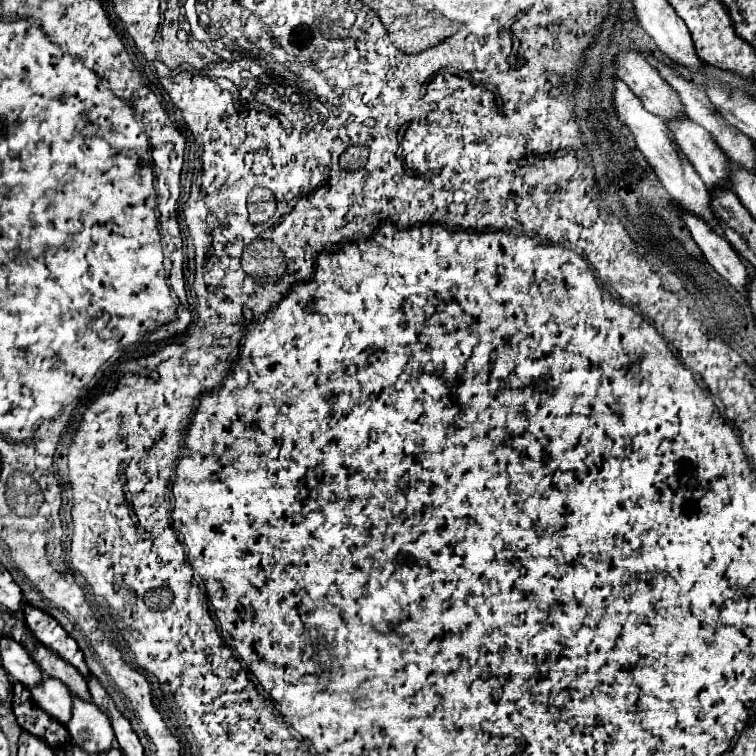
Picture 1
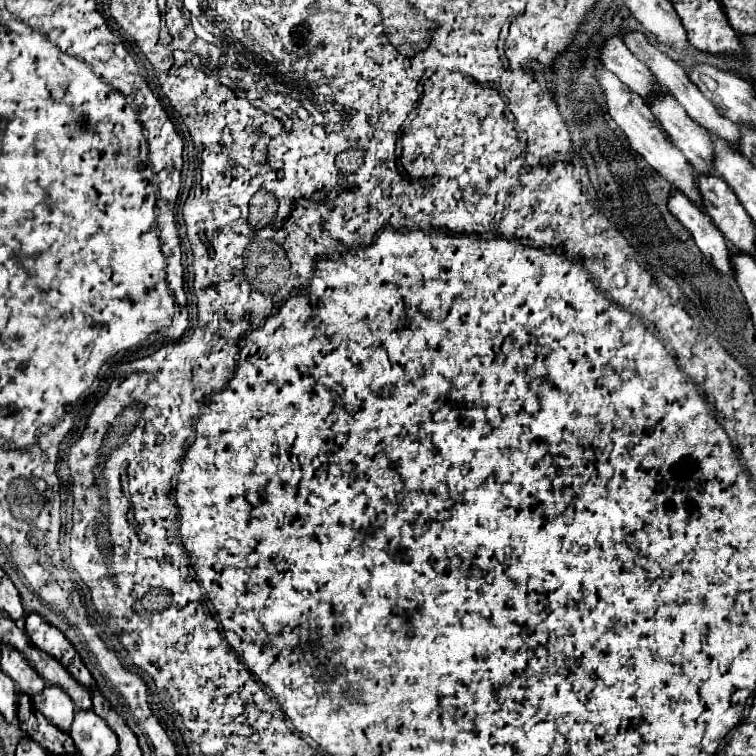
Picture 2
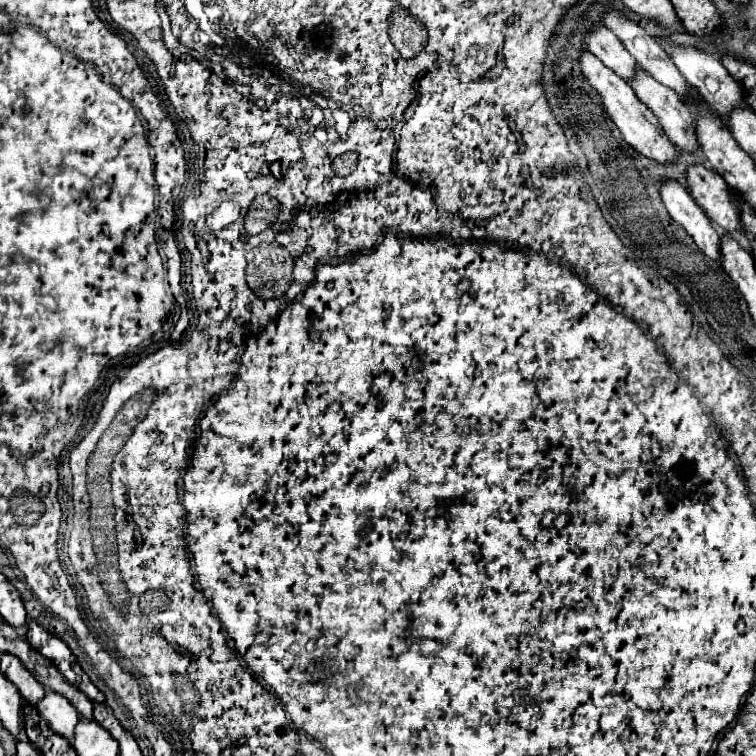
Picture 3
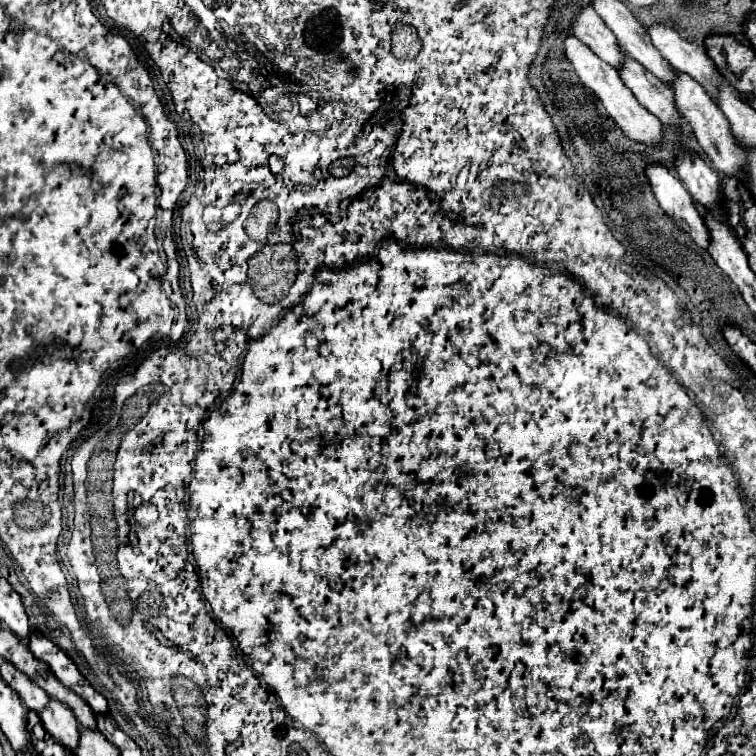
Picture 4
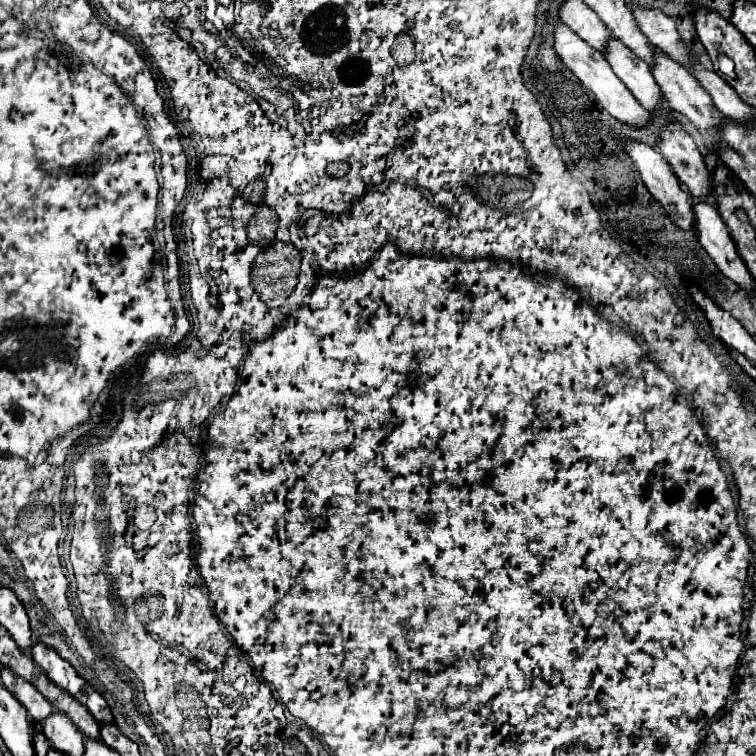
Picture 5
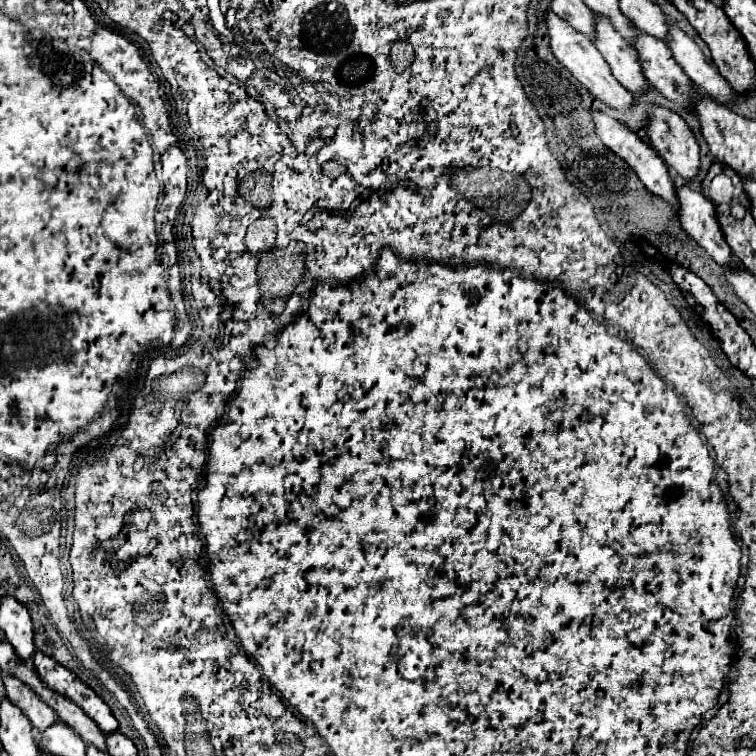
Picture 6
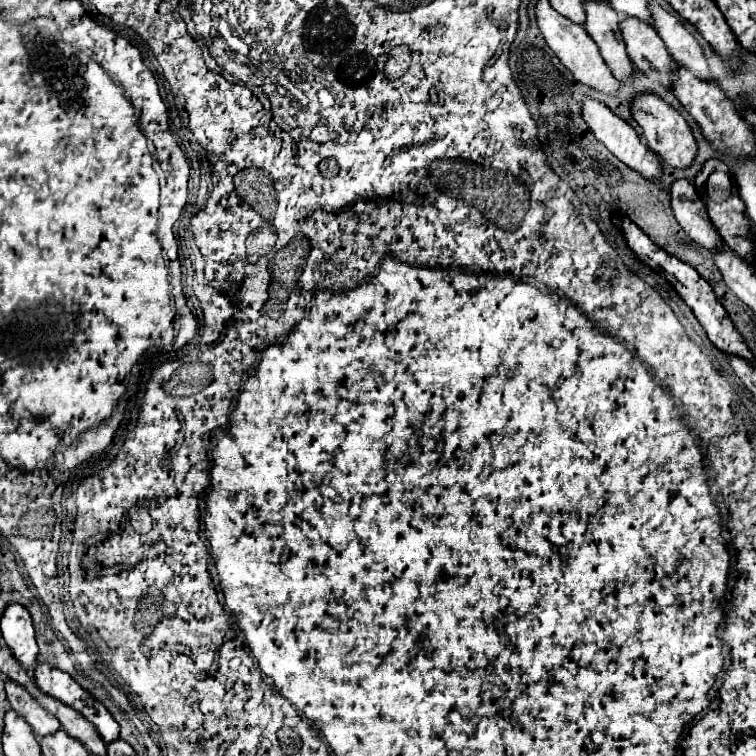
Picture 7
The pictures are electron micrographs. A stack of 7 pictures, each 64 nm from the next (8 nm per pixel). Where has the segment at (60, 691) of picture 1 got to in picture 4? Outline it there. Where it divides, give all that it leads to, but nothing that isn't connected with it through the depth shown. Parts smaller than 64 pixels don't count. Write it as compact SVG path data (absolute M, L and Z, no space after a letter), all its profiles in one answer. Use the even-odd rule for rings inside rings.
M50 700L50 704L44 708L44 712L40 712L40 720L42 720L46 732L58 744L64 744L64 748L76 752L76 744L80 742L80 728L78 728L78 722L76 722L72 710L68 710L66 704L62 704L58 700Z

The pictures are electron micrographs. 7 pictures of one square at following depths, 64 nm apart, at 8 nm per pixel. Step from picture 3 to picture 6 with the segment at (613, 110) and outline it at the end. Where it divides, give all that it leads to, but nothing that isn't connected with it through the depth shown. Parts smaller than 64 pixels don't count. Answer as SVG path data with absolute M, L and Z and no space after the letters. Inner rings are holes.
M546 10L546 26L548 26L548 38L550 38L550 48L552 48L554 56L560 60L560 64L564 64L572 72L572 76L580 84L584 84L596 98L600 98L608 106L626 110L632 104L632 94L624 86L618 84L618 80L612 76L606 60L602 58L602 54L596 50L594 42L588 36L572 30L572 26L566 20L560 20L560 16L556 16L550 10Z

